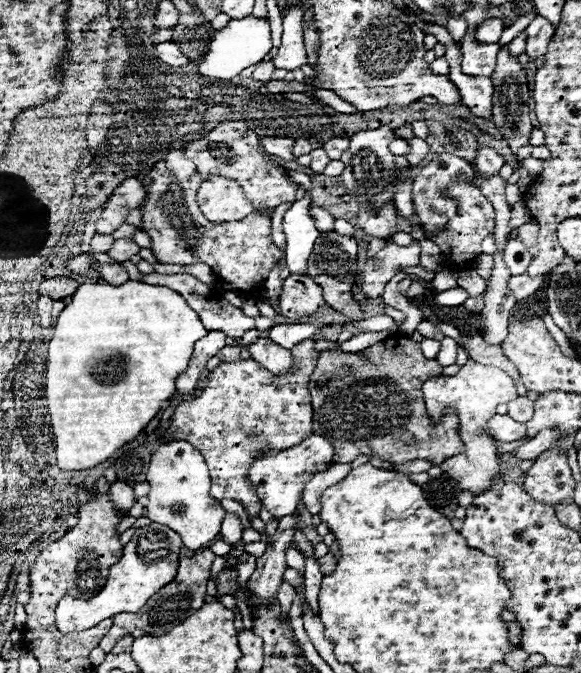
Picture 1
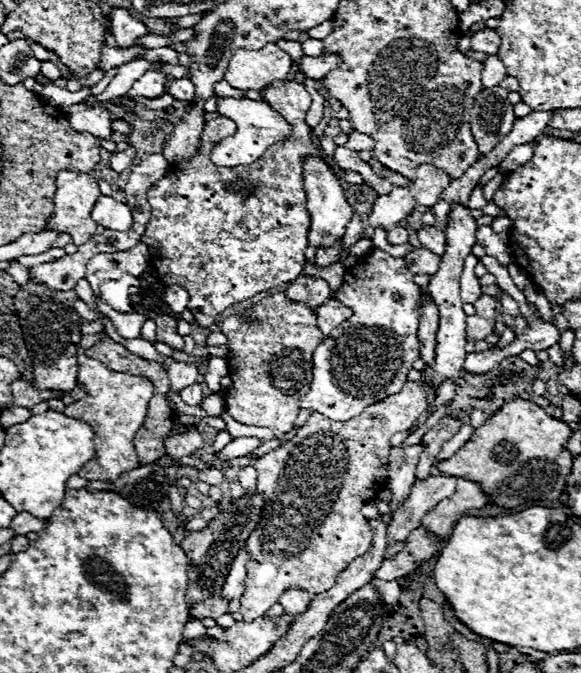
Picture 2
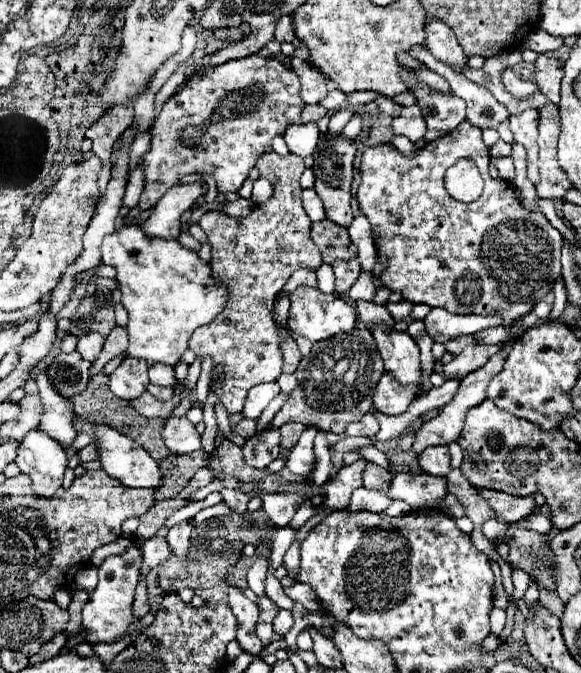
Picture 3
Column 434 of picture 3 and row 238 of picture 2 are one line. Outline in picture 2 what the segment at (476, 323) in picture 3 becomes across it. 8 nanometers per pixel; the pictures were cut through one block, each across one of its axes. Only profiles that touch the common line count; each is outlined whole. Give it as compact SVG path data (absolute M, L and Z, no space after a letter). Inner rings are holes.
M306 158L306 178L304 178L304 190L308 196L308 210L312 218L312 226L308 232L308 244L314 248L330 248L338 240L342 240L346 232L346 224L352 218L352 206L348 204L344 196L344 188L338 180L338 176L330 170L330 166L320 158Z

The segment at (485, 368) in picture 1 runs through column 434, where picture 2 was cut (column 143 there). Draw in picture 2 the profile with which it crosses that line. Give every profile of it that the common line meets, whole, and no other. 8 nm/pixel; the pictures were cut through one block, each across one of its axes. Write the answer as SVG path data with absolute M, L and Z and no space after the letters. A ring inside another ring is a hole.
M122 374L118 376L118 384L116 390L86 390L86 398L66 406L66 416L70 418L78 418L82 422L88 422L94 428L94 458L90 460L88 466L82 466L82 470L78 472L80 476L88 478L88 480L102 480L102 482L114 482L121 474L130 472L134 468L140 468L138 462L138 454L134 450L134 434L138 432L138 428L142 426L144 418L146 418L146 410L148 410L148 402L154 396L154 386L150 382L150 390L138 390L142 386L138 376L128 376Z

